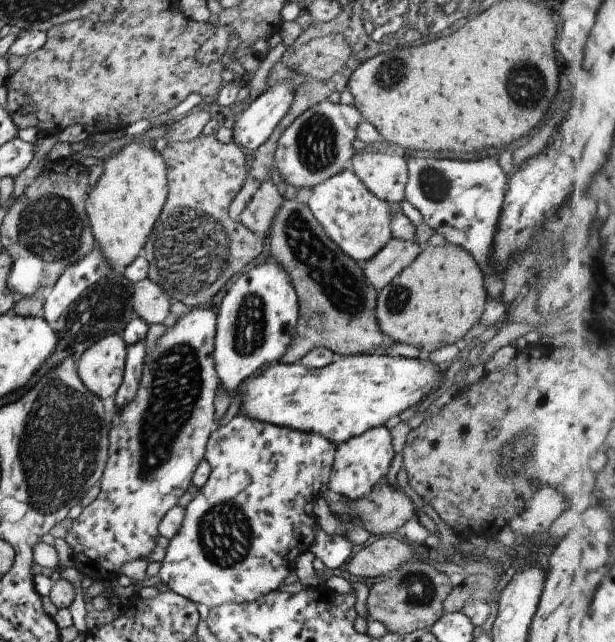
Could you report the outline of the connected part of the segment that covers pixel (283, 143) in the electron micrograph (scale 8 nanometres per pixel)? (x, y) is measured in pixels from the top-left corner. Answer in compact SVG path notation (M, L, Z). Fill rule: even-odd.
M329 99L302 112L278 139L273 160L276 180L284 180L288 186L312 189L340 174L345 162L355 155L353 142L357 139L356 128L360 122L362 114L356 106L332 103Z

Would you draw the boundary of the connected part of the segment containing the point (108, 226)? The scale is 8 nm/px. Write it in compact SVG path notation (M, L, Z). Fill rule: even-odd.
M138 141L130 142L121 147L117 154L107 158L103 166L104 172L97 183L92 187L88 198L85 200L86 214L88 215L95 244L100 246L104 258L110 262L113 272L122 271L130 262L140 254L148 240L150 232L158 216L164 208L168 196L167 168L159 147L152 143Z

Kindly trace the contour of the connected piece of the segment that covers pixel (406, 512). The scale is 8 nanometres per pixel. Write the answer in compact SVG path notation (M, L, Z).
M387 477L382 478L380 485L374 488L368 496L364 496L364 498L348 500L344 498L344 496L338 497L336 494L331 495L330 498L331 511L335 515L349 514L360 518L360 520L364 522L364 527L368 530L372 539L373 537L384 537L385 535L392 534L392 532L396 532L402 524L417 517L412 500L406 496L401 487L398 488L389 484Z

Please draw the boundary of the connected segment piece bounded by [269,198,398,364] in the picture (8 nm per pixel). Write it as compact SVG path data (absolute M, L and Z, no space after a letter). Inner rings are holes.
M296 199L287 200L280 204L274 220L272 220L272 232L270 233L270 258L276 260L288 274L299 300L300 320L298 327L292 336L292 344L284 352L284 356L278 362L282 364L294 364L316 346L329 348L337 356L348 355L373 355L383 354L394 342L390 336L386 336L376 318L377 295L379 294L366 282L362 265L348 256L329 236L324 227L314 218L307 204L300 203Z

